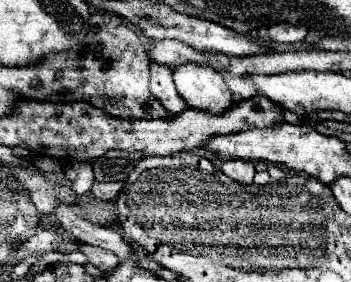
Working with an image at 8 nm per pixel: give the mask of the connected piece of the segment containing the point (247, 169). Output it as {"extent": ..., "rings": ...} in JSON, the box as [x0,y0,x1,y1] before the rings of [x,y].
{"extent":[221,159,255,185],"rings":[[[229,159],[223,163],[221,171],[231,177],[233,181],[241,183],[241,185],[251,185],[253,183],[253,175],[255,175],[255,165],[253,161],[243,161],[243,159]]]}

